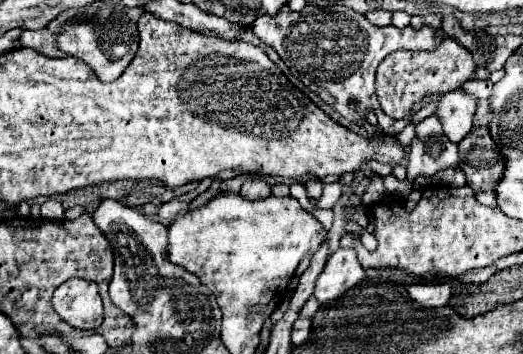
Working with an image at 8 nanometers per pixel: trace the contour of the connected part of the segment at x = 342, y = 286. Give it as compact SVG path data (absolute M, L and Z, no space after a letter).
M338 248L326 262L320 278L316 280L314 296L326 306L330 300L340 298L346 290L354 288L364 278L364 270L356 260L356 252L352 248Z

